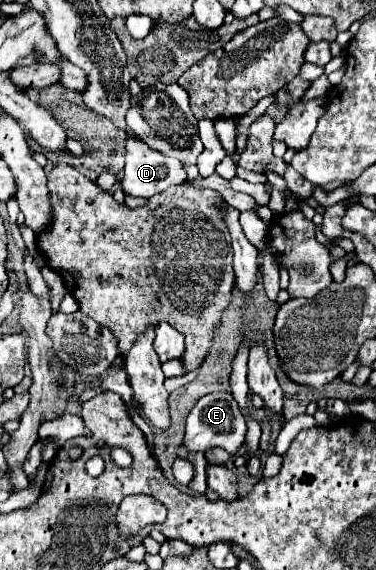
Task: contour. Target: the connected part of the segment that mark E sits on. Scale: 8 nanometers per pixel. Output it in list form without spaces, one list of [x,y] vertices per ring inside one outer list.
[[[210,392],[202,396],[192,412],[186,418],[186,432],[184,432],[184,442],[182,446],[190,452],[204,452],[208,448],[220,446],[230,454],[236,454],[240,446],[244,444],[244,434],[246,434],[246,422],[242,418],[242,412],[232,398],[230,392]]]

